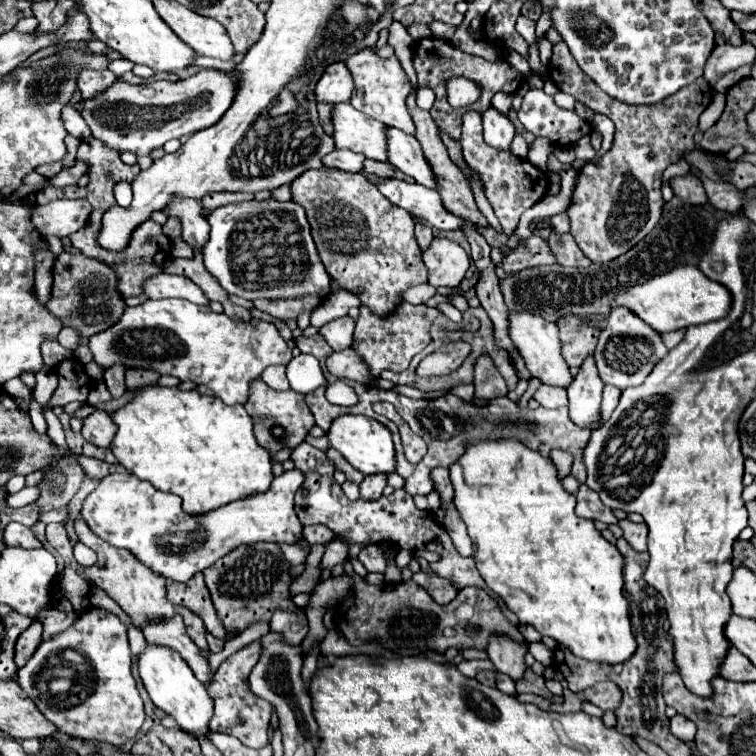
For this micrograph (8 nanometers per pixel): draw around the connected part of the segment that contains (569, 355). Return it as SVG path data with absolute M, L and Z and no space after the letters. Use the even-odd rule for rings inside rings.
M562 316L556 320L562 340L562 356L570 368L578 368L582 360L594 352L600 328L584 324L578 316Z

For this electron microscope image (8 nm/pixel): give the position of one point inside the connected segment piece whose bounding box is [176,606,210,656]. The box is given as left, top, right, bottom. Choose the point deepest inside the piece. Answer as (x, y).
(194, 626)

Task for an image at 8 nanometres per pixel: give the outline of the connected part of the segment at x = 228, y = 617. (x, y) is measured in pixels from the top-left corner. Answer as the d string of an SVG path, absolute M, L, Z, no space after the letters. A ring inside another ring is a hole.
M256 542L252 546L238 546L234 552L226 554L224 558L220 558L216 564L208 566L202 572L206 586L210 590L210 596L212 596L214 608L218 612L218 618L228 632L226 638L234 638L236 634L244 632L248 626L252 626L256 622L270 622L270 618L276 610L302 612L302 608L298 608L288 596L288 586L292 582L288 568L290 566L282 558L278 544ZM250 556L262 556L262 574L260 576L256 574L256 566L252 564Z

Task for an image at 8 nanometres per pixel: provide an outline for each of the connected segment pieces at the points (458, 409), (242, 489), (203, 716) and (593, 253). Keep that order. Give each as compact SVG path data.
M350 382L350 386L356 390L358 394L358 404L354 406L336 406L330 404L324 396L326 386L320 386L318 390L306 394L306 404L310 408L310 412L316 418L316 424L328 432L330 422L342 414L364 414L370 418L376 418L372 404L386 400L390 404L394 404L396 412L402 416L402 420L424 438L424 442L428 444L428 452L426 456L418 462L418 464L410 464L404 456L398 456L398 468L396 472L406 480L404 490L408 494L430 494L434 488L434 482L430 478L432 470L442 466L442 468L450 468L450 464L454 464L468 448L468 444L476 444L482 440L502 440L502 438L516 438L522 444L526 444L528 448L532 448L534 452L540 452L544 458L550 456L550 452L554 448L570 452L574 456L574 464L572 464L572 476L582 484L586 480L586 470L582 464L582 450L590 438L588 428L580 428L576 424L572 424L570 416L568 416L568 408L558 408L558 410L548 410L548 408L520 408L516 402L508 400L508 398L494 398L490 400L486 406L476 406L472 402L464 402L454 394L446 394L442 398L436 400L414 400L414 398L406 398L400 394L394 394L390 390L380 390L376 386L366 386L362 382Z
M148 386L138 390L140 394L120 410L112 412L112 420L118 424L118 432L112 440L112 454L134 476L152 482L158 490L174 492L182 498L182 508L190 516L200 516L226 506L234 500L250 494L262 494L274 480L270 452L260 448L252 432L252 418L240 404L228 406L220 398L202 396L196 390L182 392L176 388Z
M146 642L144 650L138 654L138 670L150 700L166 714L176 718L182 730L190 732L192 736L208 732L208 720L212 716L212 698L208 696L206 686L194 678L192 670L188 668L188 664L184 664L178 652Z
M564 42L554 44L554 54L550 58L548 72L550 72L552 82L560 88L560 92L566 92L566 94L574 96L578 102L586 104L594 112L606 114L616 126L612 148L602 158L590 160L580 168L576 186L574 186L574 192L572 192L572 202L568 206L570 234L576 238L576 244L582 248L582 252L592 262L610 262L610 260L618 258L620 254L628 252L632 246L636 246L658 224L658 220L662 216L662 206L664 206L664 198L660 194L662 172L666 170L668 164L678 162L684 154L688 154L696 148L692 136L698 130L698 116L704 112L704 108L712 100L712 88L704 78L698 78L694 84L684 86L680 92L676 92L674 96L670 96L670 98L666 98L658 104L628 106L624 102L618 102L618 100L610 98L600 88L596 88L596 82L580 70L580 66L576 64L574 56L570 54L570 50Z

